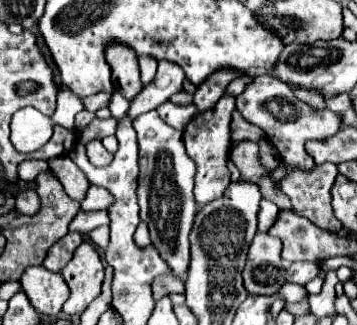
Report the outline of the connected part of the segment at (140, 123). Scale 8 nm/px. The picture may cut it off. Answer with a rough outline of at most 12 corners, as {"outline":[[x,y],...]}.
{"outline":[[156,109],[133,121],[139,217],[185,279],[195,163]]}

